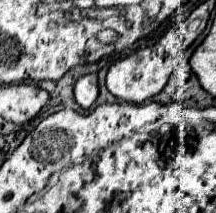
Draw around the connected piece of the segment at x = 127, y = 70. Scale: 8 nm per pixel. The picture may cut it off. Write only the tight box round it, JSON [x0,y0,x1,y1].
[106,26,192,104]

